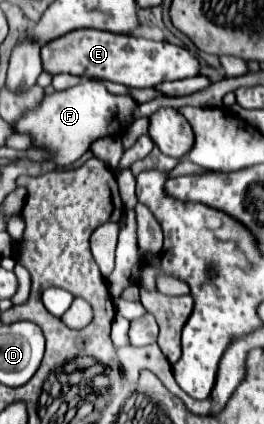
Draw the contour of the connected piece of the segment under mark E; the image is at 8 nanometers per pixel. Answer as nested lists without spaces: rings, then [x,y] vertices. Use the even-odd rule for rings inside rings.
[[[82,28],[42,46],[42,66],[50,74],[74,74],[102,78],[128,88],[154,88],[162,82],[184,80],[200,74],[200,62],[190,50],[168,42],[154,42],[132,34],[114,34],[94,28]]]

